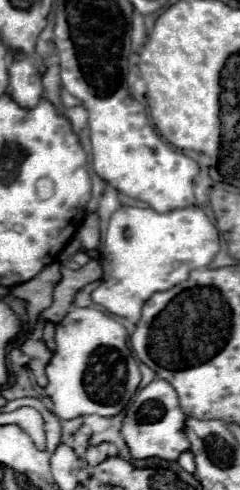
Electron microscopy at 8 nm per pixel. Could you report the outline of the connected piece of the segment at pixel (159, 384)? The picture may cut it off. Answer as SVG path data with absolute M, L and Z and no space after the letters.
M155 378L147 384L125 408L125 418L121 426L121 436L129 448L131 458L145 460L145 458L159 458L175 462L181 452L189 450L189 440L185 436L185 414L179 408L179 398L169 382Z

